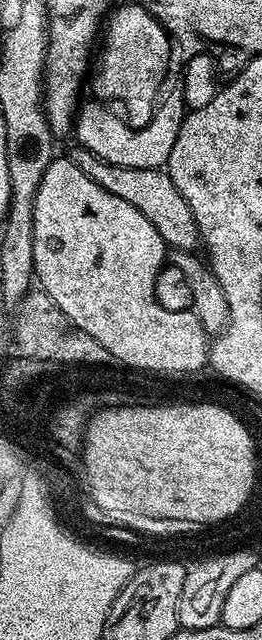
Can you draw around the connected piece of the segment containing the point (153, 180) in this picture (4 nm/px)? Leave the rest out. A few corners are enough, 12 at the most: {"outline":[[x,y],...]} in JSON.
{"outline":[[77,146],[71,159],[131,202],[170,249],[201,244],[168,171],[115,166]]}

